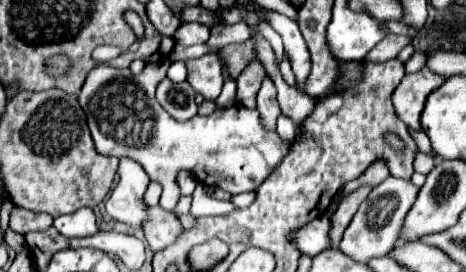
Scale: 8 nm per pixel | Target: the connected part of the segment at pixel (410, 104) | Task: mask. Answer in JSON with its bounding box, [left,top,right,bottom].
[392,69,446,129]

